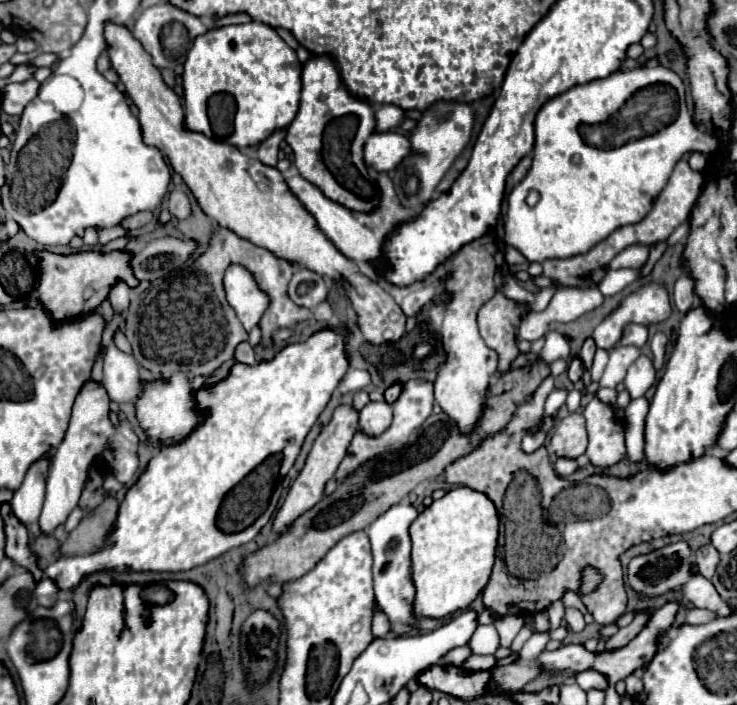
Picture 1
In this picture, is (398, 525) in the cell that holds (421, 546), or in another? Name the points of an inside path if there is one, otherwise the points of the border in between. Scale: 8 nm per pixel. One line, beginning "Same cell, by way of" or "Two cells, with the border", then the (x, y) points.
Two cells, with the border (412, 600), (414, 589), (413, 584), (409, 581), (409, 565), (411, 564), (409, 527), (418, 517), (420, 509)

